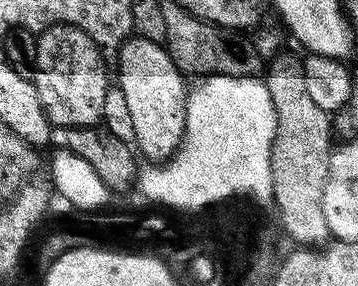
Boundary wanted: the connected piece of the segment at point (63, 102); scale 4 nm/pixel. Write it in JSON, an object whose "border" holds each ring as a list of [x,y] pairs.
{"border":[[[53,24],[38,33],[33,79],[47,121],[56,129],[93,128],[102,121],[101,110],[109,87],[103,59],[104,53],[89,36],[72,24]]]}

